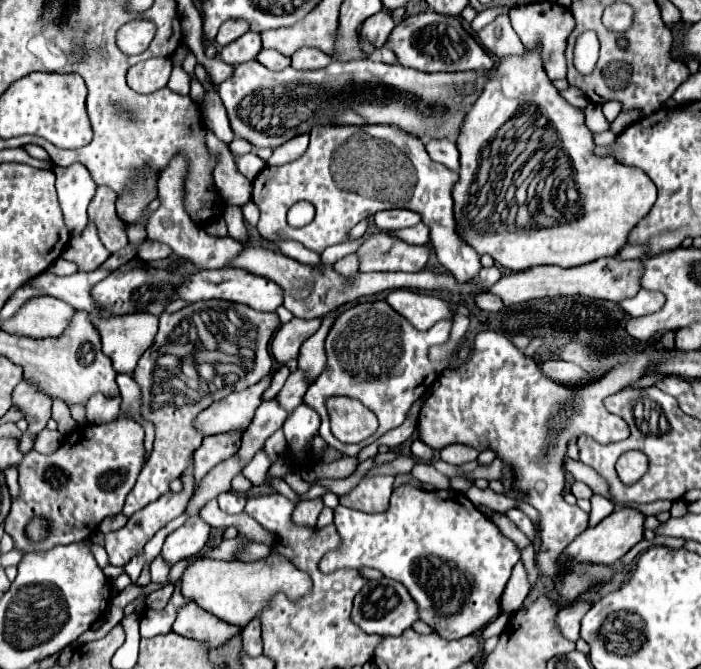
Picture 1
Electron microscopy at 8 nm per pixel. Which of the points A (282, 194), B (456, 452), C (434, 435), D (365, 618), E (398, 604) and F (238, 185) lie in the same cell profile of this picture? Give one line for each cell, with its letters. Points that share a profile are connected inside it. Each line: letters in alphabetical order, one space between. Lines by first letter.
A
B
C
D E
F

